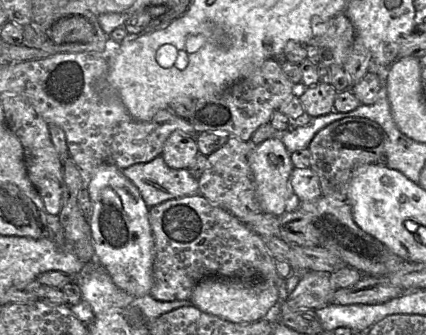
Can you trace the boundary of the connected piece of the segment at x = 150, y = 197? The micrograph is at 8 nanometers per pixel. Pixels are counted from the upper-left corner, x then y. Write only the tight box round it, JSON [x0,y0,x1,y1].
[122,156,199,208]

